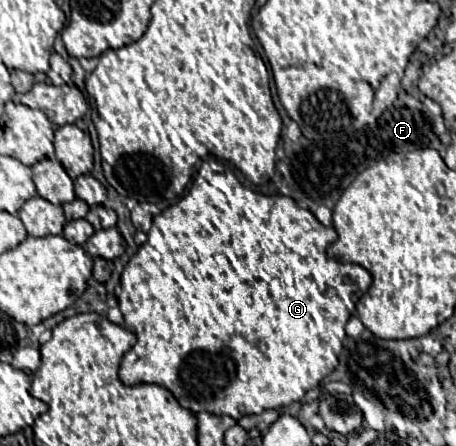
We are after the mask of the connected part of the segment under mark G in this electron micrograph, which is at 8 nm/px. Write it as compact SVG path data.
M203 161L190 191L176 205L168 207L166 211L154 217L152 229L148 233L148 241L138 249L138 253L124 267L120 277L122 291L118 295L118 303L120 303L118 307L124 315L124 327L132 331L138 339L136 345L122 357L120 363L120 379L124 385L154 383L166 387L178 399L178 403L192 413L208 411L212 415L228 415L238 421L244 415L260 415L266 409L278 409L300 401L306 391L316 389L320 381L338 367L336 354L339 354L343 348L346 321L355 313L355 300L368 291L372 276L360 265L329 259L326 255L326 247L336 241L336 231L332 227L324 227L308 209L298 207L292 197L284 197L284 195L266 197L246 189L238 179L234 183L234 179L236 176L231 170L215 173L208 162Z

